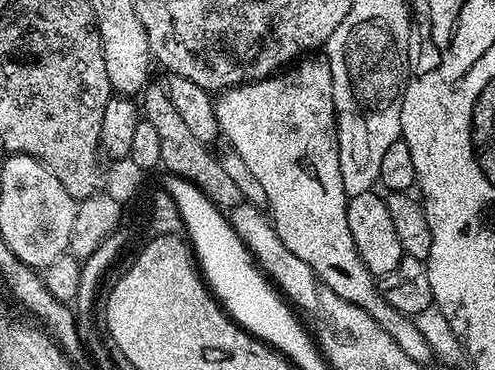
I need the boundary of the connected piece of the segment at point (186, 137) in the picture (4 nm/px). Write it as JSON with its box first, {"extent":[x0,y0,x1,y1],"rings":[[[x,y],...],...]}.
{"extent":[142,85,244,208],"rings":[[[148,85],[142,98],[142,117],[149,124],[153,124],[154,130],[158,133],[162,169],[168,175],[175,175],[191,182],[220,208],[230,208],[242,203],[244,197],[237,188],[237,184],[233,184],[233,180],[229,180],[229,176],[225,176],[225,168],[221,168],[219,158],[209,154],[208,147],[198,143],[196,137],[189,132],[188,125],[181,120],[181,115],[174,107],[173,100],[170,99],[166,89],[162,85]]]}

